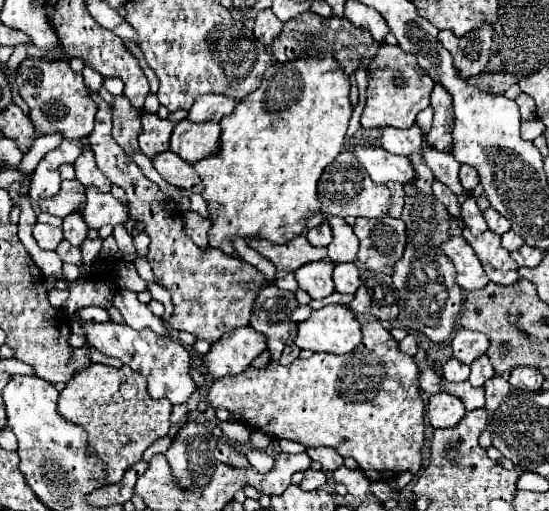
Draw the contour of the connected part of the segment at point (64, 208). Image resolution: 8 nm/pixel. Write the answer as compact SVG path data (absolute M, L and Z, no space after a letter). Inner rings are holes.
M62 180L60 192L50 200L42 200L40 210L64 218L70 212L78 212L78 206L84 202L84 198L86 198L86 188L78 180Z

